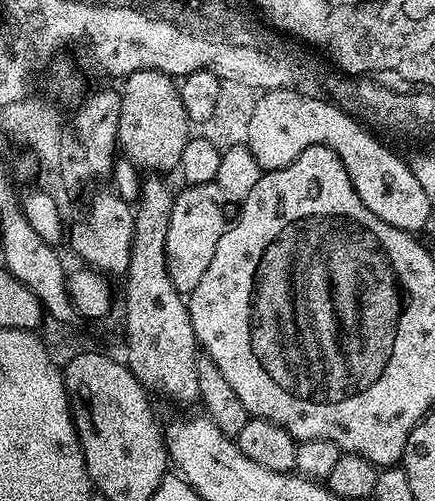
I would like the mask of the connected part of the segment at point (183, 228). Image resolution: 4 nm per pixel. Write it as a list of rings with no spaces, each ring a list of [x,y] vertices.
[[[209,181],[199,185],[186,185],[183,193],[174,198],[172,219],[168,223],[168,239],[166,240],[166,262],[172,283],[183,295],[189,295],[196,283],[208,271],[208,263],[212,263],[212,255],[216,255],[216,243],[226,233],[226,205],[228,198],[223,195],[217,183]]]

